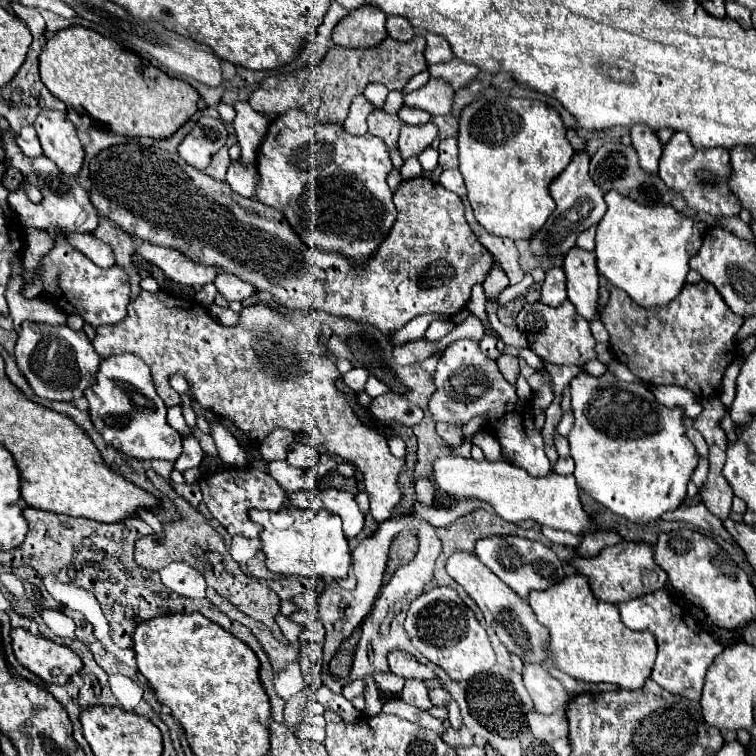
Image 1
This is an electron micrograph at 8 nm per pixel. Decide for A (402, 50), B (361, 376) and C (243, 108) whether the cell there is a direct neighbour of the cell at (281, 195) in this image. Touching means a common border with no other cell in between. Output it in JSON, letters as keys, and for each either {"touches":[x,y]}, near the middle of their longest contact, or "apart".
{"A":{"touches":[309,115]},"B":"apart","C":{"touches":[262,141]}}

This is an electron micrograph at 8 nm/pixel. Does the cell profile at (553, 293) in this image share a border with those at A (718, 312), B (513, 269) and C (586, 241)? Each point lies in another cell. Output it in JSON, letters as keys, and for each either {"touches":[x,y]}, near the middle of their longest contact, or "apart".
{"A":"apart","B":"apart","C":"apart"}

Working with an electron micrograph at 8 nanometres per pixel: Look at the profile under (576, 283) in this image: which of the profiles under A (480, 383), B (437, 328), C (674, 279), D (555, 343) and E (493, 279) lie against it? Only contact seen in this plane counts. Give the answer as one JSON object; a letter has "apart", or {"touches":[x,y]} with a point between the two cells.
{"A":"apart","B":"apart","C":{"touches":[595,261]},"D":{"touches":[577,312]},"E":"apart"}

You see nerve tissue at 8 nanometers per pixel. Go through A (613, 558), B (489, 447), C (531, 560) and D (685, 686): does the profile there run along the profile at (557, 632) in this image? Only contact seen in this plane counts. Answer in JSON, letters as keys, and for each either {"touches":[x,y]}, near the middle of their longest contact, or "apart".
{"A":{"touches":[592,589]},"B":"apart","C":{"touches":[546,588]},"D":{"touches":[641,628]}}

